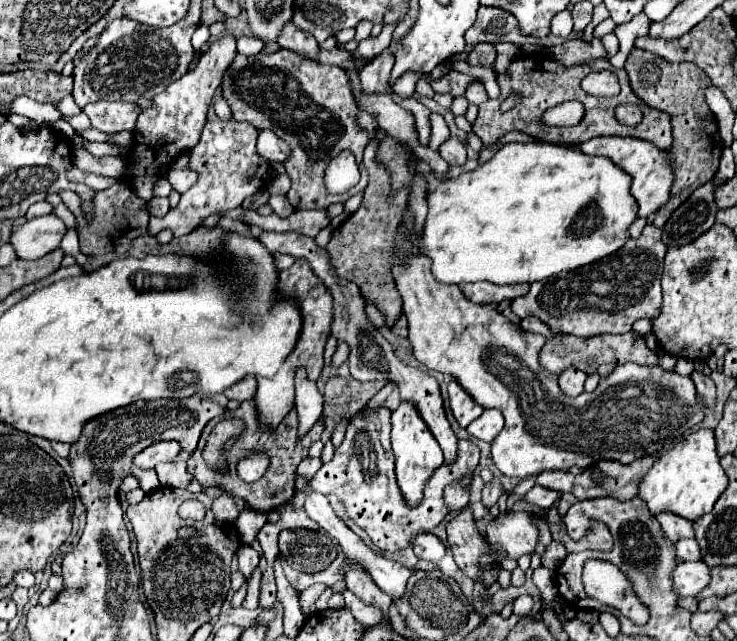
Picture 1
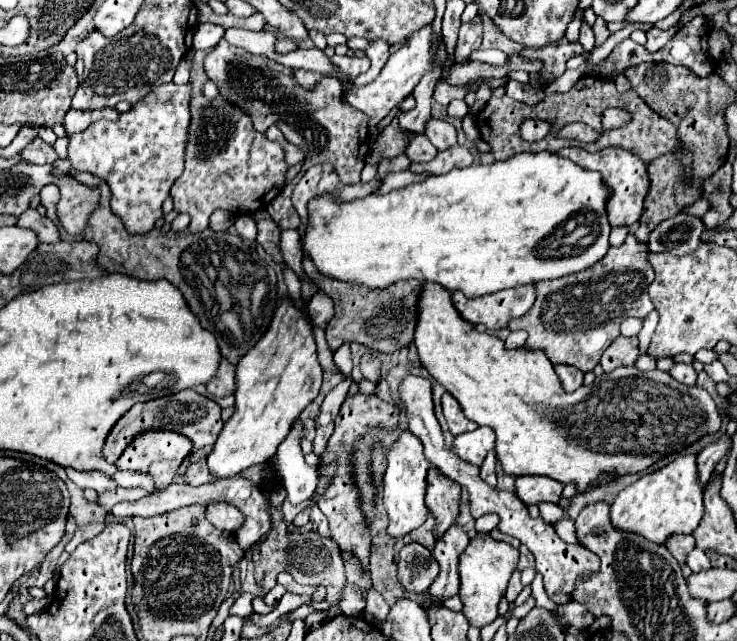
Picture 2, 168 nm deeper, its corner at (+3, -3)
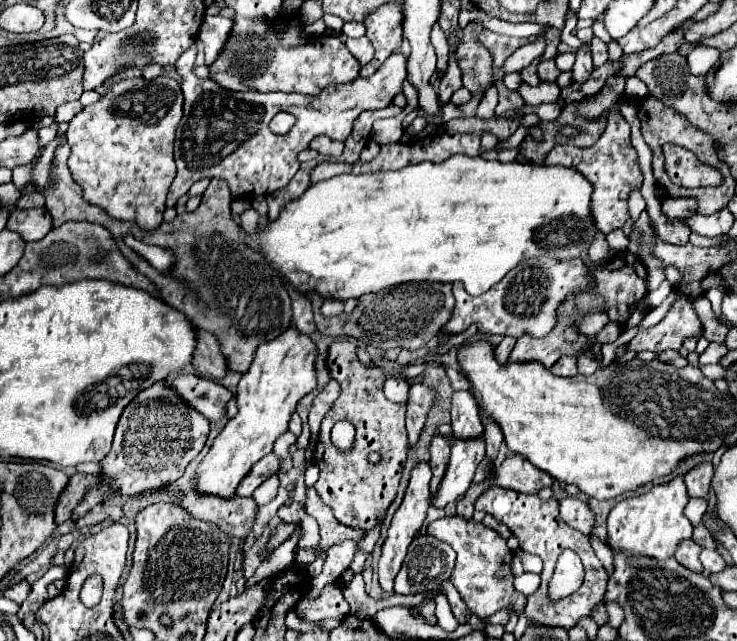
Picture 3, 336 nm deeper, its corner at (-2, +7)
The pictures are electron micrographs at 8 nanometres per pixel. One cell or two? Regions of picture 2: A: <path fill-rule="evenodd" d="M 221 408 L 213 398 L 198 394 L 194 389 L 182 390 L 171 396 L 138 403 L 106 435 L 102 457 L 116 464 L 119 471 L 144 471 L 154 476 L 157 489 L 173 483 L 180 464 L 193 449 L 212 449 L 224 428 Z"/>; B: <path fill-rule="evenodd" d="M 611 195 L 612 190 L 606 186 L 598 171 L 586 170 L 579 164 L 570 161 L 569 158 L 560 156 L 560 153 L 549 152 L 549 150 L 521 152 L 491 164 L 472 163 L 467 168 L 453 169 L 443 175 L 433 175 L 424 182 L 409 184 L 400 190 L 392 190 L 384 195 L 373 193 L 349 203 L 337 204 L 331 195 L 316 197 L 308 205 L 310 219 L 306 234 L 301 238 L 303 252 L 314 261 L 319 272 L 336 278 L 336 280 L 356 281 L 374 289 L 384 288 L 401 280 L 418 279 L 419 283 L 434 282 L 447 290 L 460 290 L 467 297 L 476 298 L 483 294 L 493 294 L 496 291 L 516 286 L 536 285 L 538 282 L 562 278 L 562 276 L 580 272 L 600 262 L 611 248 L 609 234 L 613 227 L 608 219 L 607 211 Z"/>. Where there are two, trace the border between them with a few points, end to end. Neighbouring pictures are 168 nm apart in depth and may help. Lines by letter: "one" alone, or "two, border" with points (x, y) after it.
A: two, border (193, 448), (180, 433), (151, 430), (142, 432), (115, 462)
B: one

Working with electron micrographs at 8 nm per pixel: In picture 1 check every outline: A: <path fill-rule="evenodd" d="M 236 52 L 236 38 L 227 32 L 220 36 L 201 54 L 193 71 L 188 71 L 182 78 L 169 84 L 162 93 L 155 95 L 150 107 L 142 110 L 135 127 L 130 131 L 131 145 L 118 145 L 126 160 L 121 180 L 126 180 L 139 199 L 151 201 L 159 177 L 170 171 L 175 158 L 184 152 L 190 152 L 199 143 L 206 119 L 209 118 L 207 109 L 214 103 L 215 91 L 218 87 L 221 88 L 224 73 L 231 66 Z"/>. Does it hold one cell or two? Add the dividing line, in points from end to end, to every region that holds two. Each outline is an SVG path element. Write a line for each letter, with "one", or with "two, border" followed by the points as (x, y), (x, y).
A: one

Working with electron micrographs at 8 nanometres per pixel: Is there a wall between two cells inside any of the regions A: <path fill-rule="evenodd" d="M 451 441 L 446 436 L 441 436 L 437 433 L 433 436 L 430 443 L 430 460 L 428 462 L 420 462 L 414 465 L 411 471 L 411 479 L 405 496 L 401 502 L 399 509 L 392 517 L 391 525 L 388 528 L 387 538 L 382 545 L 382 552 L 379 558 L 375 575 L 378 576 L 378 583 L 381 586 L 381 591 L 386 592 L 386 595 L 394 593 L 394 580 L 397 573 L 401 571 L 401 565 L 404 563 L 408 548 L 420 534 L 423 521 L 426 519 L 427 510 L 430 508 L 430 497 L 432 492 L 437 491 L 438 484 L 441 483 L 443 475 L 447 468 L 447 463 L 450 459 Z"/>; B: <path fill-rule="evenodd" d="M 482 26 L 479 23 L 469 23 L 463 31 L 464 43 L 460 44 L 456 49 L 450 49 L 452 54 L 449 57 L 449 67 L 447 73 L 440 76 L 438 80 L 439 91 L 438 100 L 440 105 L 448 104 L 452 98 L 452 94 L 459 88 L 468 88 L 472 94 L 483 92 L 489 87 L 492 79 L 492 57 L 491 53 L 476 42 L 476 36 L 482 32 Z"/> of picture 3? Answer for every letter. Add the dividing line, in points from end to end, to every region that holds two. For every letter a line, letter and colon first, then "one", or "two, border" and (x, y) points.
A: two, border (428, 462), (431, 470), (429, 488), (432, 491)
B: two, border (455, 49), (452, 56), (460, 70), (463, 86)

